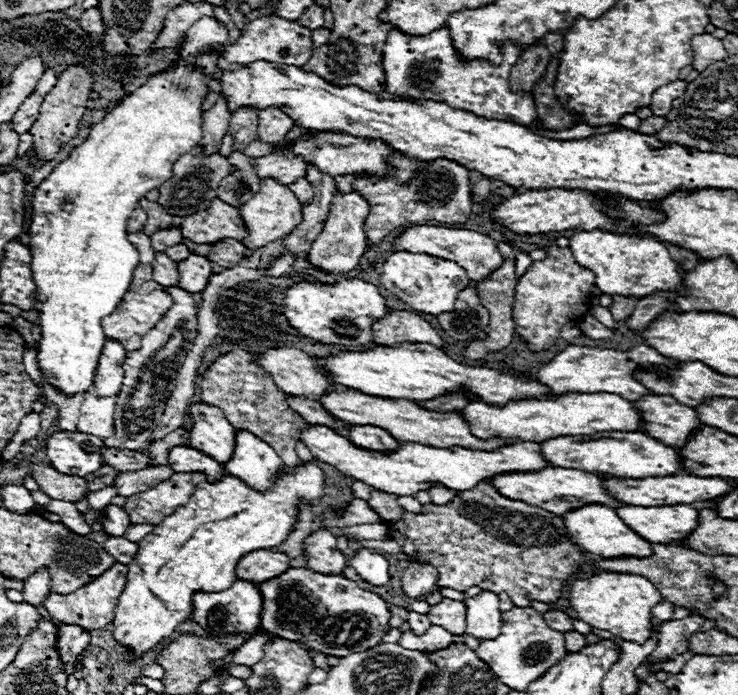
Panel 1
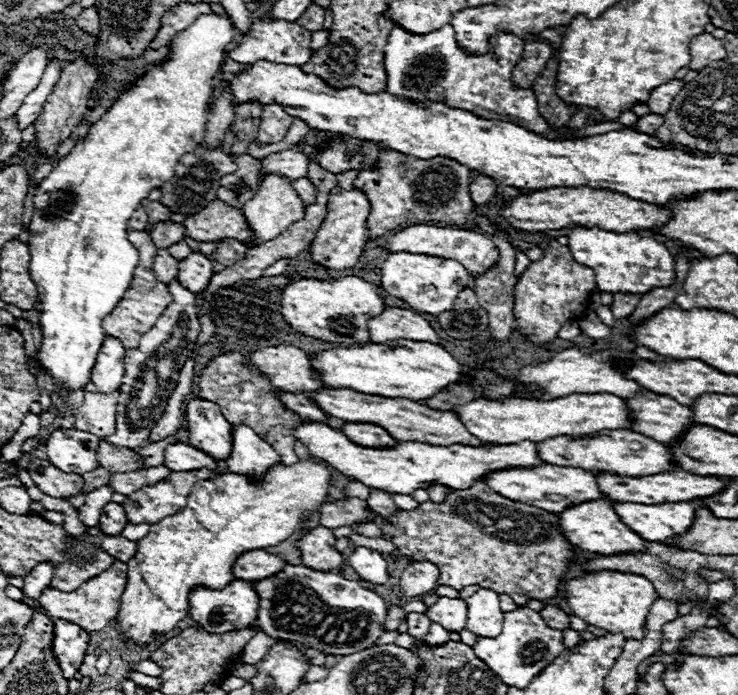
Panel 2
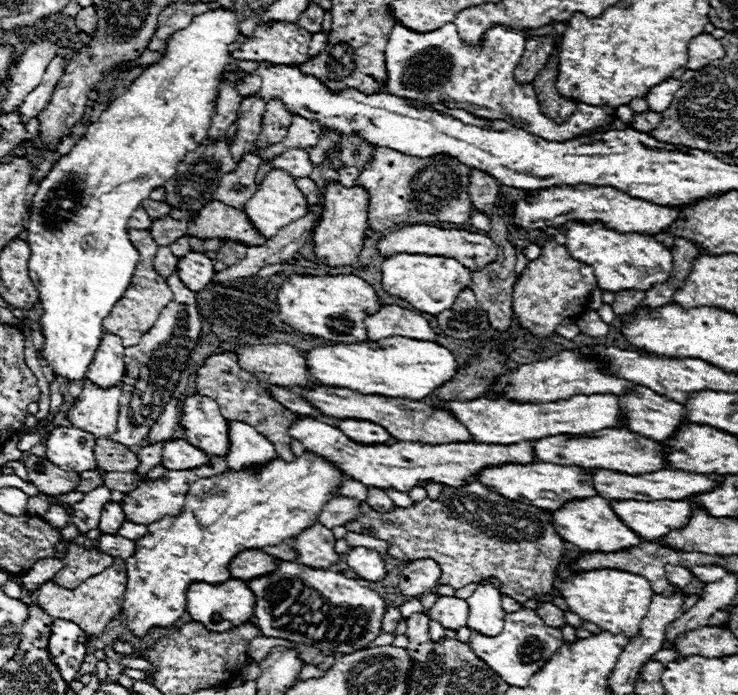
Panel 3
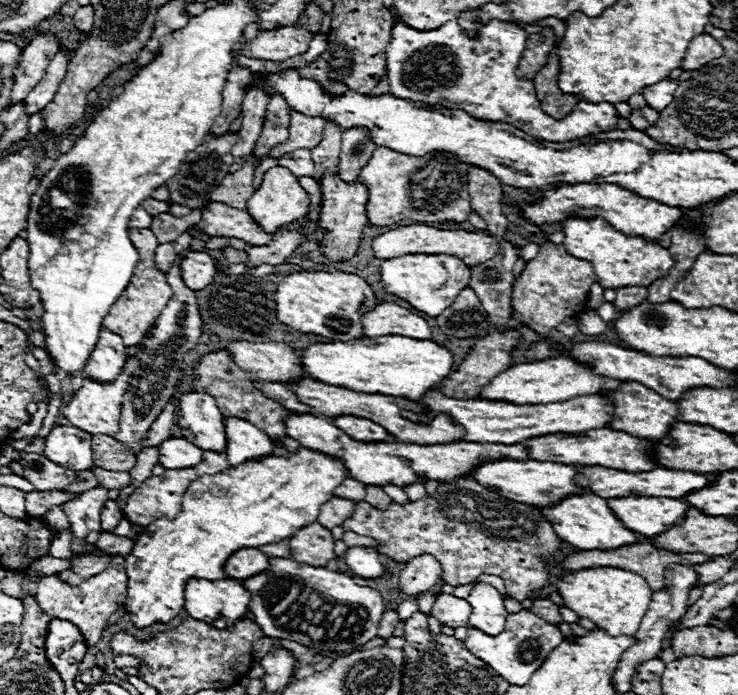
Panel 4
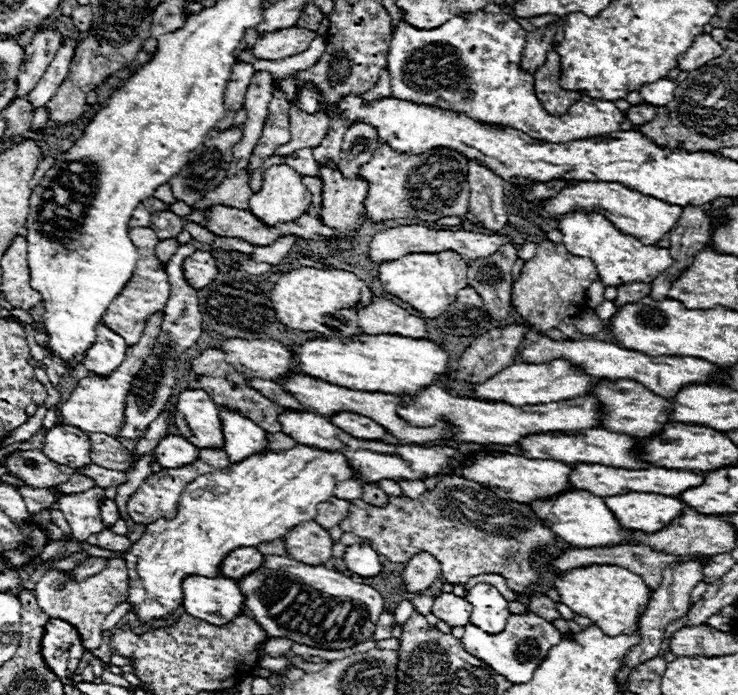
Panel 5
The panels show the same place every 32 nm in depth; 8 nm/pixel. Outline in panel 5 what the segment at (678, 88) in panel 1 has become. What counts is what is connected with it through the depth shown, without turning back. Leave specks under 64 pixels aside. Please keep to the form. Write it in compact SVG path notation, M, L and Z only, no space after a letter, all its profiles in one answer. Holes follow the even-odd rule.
M658 80L652 84L644 84L638 92L644 98L644 102L652 104L652 106L666 106L672 100L676 84L672 80Z

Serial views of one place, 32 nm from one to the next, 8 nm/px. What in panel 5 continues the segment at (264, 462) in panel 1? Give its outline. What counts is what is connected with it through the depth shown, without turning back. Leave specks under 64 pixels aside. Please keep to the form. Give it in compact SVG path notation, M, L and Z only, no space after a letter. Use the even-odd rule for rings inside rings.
M228 408L218 410L224 428L224 450L228 458L232 458L232 464L252 456L254 452L264 452L268 448L264 430L256 422L238 412L230 412Z

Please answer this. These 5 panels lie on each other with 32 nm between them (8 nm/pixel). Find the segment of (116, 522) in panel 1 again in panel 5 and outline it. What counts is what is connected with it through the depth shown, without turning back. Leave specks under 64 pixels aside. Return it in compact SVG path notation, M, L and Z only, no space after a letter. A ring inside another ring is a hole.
M104 498L104 500L100 502L100 516L102 516L104 526L106 526L106 528L110 528L110 526L120 518L118 508L116 508L116 502L114 502L114 500Z

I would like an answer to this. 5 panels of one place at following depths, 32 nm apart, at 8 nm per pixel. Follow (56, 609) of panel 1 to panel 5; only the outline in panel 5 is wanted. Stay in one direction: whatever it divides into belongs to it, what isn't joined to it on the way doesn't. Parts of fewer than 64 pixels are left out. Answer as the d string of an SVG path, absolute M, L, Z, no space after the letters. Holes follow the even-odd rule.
M110 558L106 562L106 566L102 568L102 572L82 580L82 582L76 582L70 574L70 570L48 570L44 572L38 582L36 582L36 588L34 588L34 596L36 596L36 602L40 606L40 610L44 610L50 618L60 618L64 622L70 622L78 634L80 634L80 640L82 640L82 646L84 650L94 650L100 646L102 642L102 632L100 632L100 626L104 622L104 618L120 604L128 598L128 586L130 578L128 578L128 568L126 568L126 562L122 558Z

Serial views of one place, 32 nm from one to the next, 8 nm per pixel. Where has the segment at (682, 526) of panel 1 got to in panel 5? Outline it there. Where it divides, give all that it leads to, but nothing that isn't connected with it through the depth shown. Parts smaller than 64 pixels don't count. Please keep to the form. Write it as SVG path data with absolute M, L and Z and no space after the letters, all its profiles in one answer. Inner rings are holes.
M626 492L604 498L624 528L656 532L676 518L686 506L682 500L654 492Z

